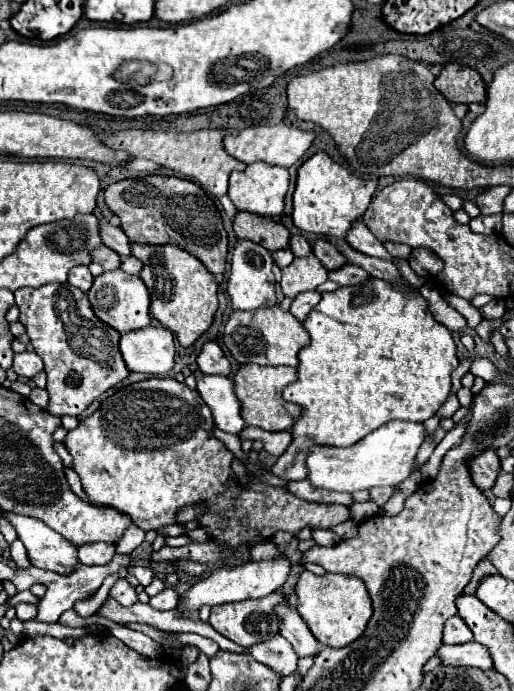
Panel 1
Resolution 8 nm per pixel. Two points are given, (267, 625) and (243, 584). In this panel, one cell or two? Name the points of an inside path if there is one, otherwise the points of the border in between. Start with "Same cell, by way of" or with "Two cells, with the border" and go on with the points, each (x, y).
Two cells, with the border (210, 608), (224, 605), (225, 603), (238, 603), (247, 599), (262, 599), (279, 590)

